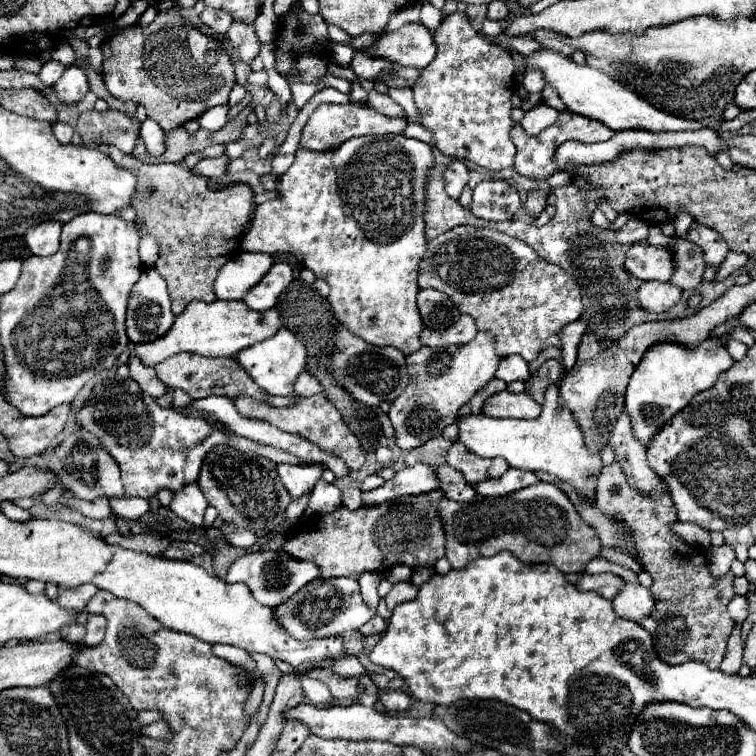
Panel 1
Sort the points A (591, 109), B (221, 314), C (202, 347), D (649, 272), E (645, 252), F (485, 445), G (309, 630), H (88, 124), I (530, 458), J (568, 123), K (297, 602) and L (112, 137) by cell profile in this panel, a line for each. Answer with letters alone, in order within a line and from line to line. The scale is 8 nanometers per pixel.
A
B C
D E
F I
G K
H L
J

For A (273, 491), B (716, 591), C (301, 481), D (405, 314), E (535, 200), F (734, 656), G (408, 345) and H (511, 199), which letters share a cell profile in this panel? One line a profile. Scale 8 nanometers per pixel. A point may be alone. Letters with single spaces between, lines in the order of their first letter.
A
B
C
D G
E
F
H

